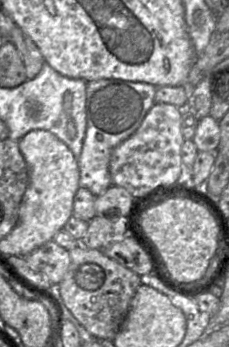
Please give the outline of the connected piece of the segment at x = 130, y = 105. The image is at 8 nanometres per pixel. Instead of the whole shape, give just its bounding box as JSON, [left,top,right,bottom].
[77,79,156,197]

